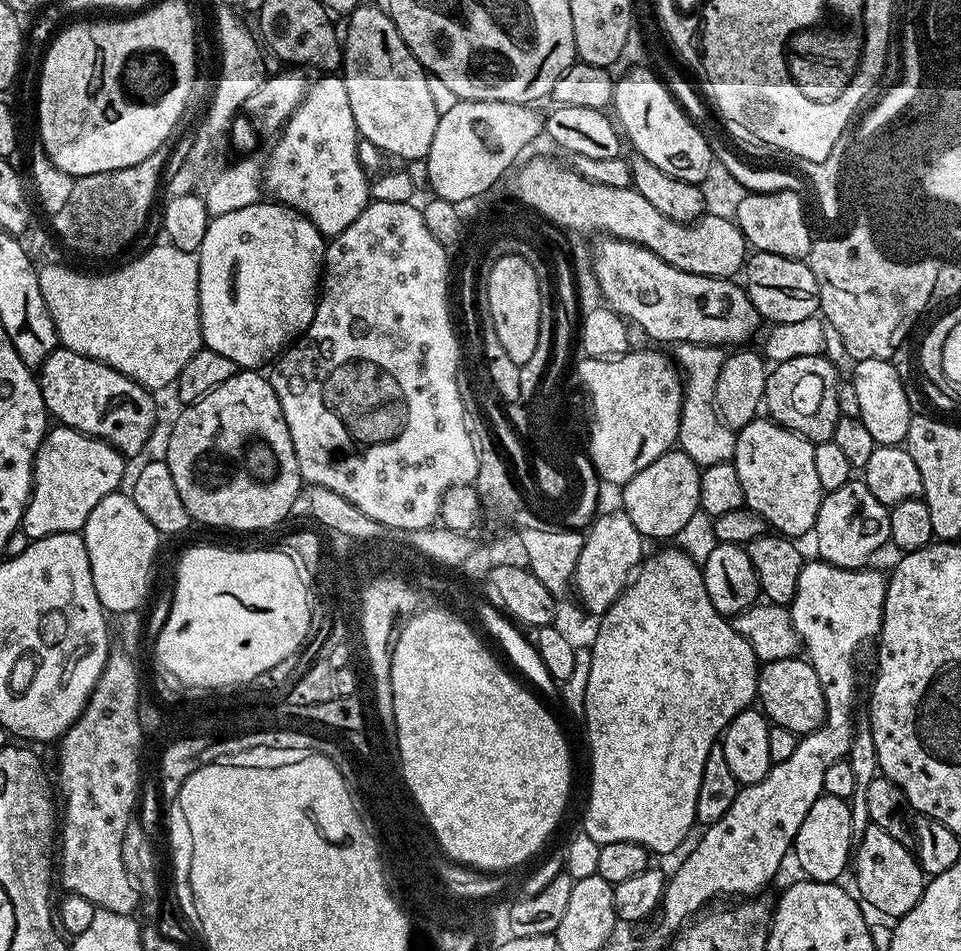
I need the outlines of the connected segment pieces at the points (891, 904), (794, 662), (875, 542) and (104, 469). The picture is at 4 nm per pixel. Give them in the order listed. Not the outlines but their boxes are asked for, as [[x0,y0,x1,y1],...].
[[854,823,926,918],[756,656,828,737],[814,478,890,568],[22,427,125,541]]

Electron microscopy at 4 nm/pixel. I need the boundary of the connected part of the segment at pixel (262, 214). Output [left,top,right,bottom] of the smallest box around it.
[198,202,326,370]

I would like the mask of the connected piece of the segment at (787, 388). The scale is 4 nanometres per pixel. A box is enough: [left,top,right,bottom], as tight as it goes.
[763,354,842,445]

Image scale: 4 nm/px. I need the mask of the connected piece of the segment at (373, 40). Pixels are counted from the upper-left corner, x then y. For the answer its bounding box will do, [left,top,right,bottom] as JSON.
[342,2,440,161]

